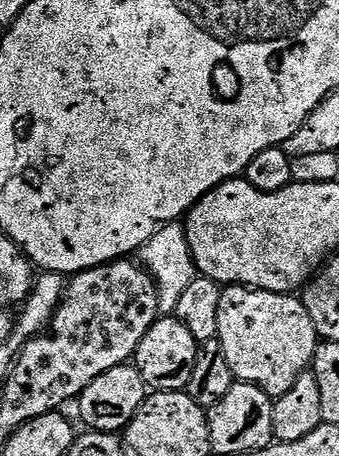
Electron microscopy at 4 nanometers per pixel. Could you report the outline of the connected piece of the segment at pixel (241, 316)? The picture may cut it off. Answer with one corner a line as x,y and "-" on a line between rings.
233,284
225,287
223,291
221,291
220,301
218,302
218,330
216,331
216,339
219,340
220,345
222,346
222,354
230,366
233,377
235,377
237,381
258,386
267,396
273,398
286,394
286,392
294,386
295,382
298,381
299,376
311,369
312,359
316,353
316,345
318,343
316,327
310,318
310,314
306,310
303,299
301,299
299,295
286,292
267,292
261,288
245,288
243,284

